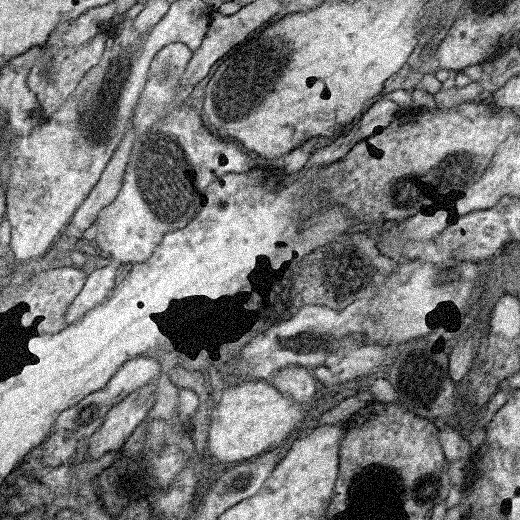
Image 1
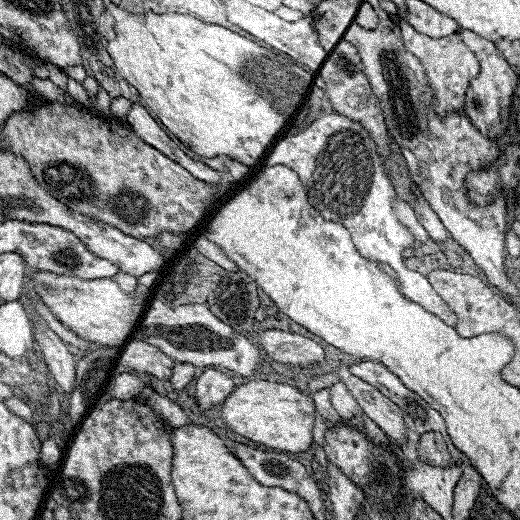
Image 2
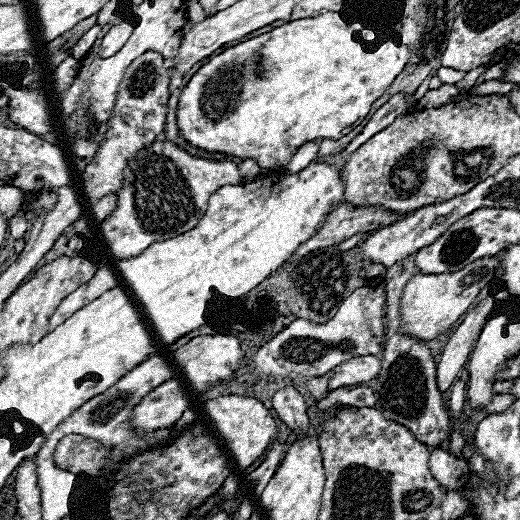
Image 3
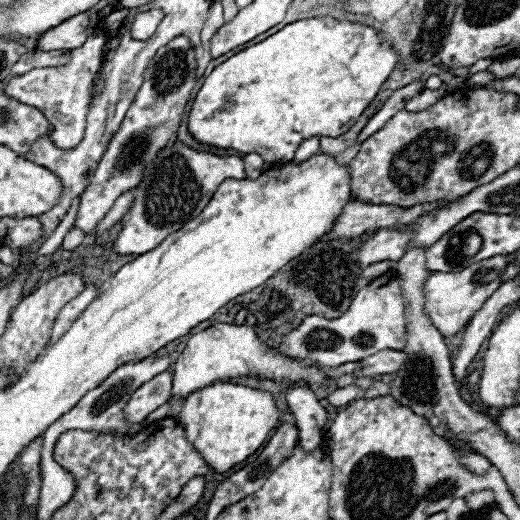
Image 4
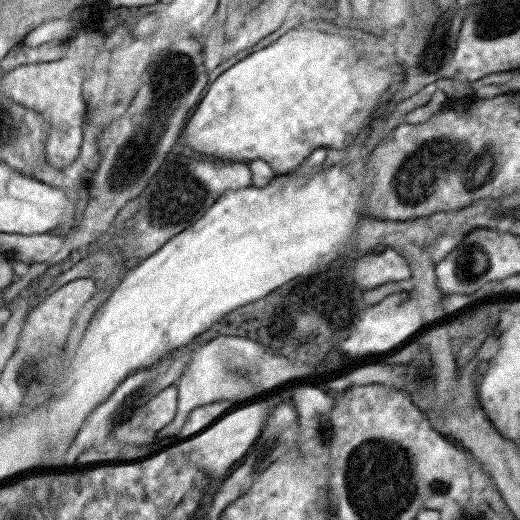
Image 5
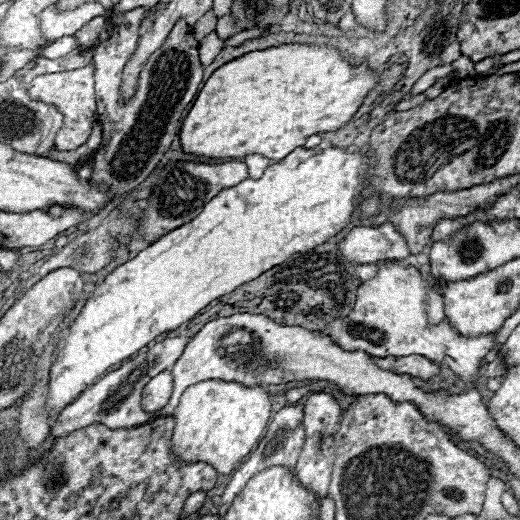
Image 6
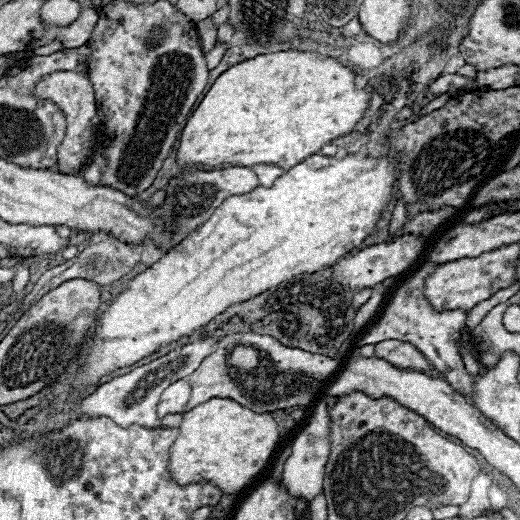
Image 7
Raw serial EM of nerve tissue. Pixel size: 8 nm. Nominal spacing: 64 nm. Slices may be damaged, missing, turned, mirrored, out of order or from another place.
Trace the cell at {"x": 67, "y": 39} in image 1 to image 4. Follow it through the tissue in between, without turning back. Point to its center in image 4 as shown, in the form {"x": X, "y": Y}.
{"x": 70, "y": 35}

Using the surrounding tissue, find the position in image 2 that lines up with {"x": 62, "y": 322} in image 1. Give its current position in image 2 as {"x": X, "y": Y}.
{"x": 453, "y": 321}

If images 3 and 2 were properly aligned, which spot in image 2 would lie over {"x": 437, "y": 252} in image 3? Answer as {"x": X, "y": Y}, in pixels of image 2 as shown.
{"x": 90, "y": 264}

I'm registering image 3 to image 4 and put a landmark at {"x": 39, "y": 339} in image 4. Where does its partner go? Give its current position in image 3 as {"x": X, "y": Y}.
{"x": 30, "y": 338}

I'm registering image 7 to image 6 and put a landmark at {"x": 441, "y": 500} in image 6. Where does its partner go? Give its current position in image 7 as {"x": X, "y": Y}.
{"x": 425, "y": 490}

